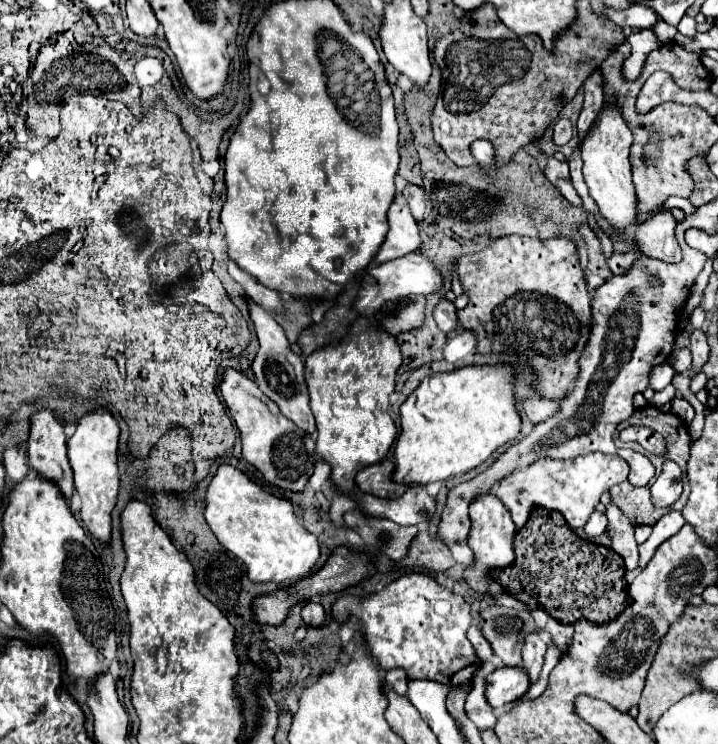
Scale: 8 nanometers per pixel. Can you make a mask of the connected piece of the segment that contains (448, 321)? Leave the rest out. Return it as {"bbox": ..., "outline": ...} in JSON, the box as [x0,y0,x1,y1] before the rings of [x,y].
{"bbox":[432,297,456,333],"outline":[[[442,297],[434,309],[432,309],[432,315],[434,315],[434,321],[438,325],[440,331],[444,333],[450,333],[452,329],[456,329],[454,325],[454,319],[456,319],[456,305],[452,301],[448,301],[446,297]]]}

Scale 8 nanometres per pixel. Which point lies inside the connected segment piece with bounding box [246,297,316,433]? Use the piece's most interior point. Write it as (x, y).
(279, 372)

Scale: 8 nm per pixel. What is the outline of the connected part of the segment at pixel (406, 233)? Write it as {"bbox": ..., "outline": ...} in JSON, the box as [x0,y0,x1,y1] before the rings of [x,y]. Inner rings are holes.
{"bbox":[376,199,420,263],"outline":[[[394,199],[388,211],[388,235],[378,249],[376,261],[386,263],[392,259],[398,259],[406,253],[412,253],[420,245],[420,229],[416,219],[412,217],[406,201]]]}

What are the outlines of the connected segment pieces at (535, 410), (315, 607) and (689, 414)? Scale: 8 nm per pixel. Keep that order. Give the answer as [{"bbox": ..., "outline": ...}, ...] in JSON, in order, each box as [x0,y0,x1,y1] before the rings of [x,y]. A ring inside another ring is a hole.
[{"bbox":[522,397,558,423],"outline":[[[524,397],[522,399],[522,409],[528,415],[532,423],[540,423],[546,417],[554,415],[558,409],[558,401],[554,399],[544,399],[544,397]]]},{"bbox":[302,601,326,627],"outline":[[[310,601],[310,603],[306,603],[306,605],[302,607],[302,619],[304,619],[304,623],[306,623],[308,627],[318,627],[318,625],[322,625],[324,615],[326,615],[326,613],[324,613],[322,605],[316,603],[316,601]]]},{"bbox":[671,397,695,423],"outline":[[[674,397],[671,401],[671,406],[671,412],[678,414],[678,416],[683,419],[682,421],[690,423],[693,420],[695,410],[684,398]]]}]

